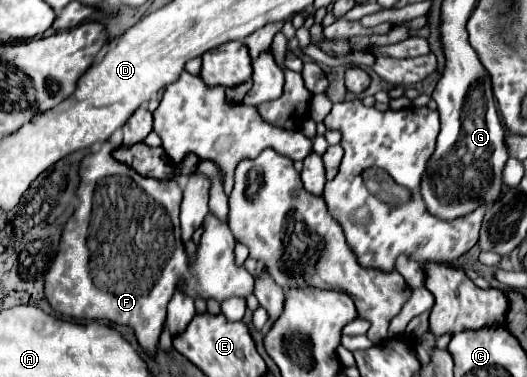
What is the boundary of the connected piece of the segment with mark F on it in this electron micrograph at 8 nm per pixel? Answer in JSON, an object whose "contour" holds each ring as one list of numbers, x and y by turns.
{"contour":[[111,141,103,143,97,153,85,155,79,163,79,187,77,199,79,205,75,213,67,219,61,231,59,251,45,271,45,299,53,311,75,317,97,321,97,317,115,321,119,325,127,325,135,331,137,343,147,353,149,359,155,359,159,337,165,325,167,303,171,301,175,289,179,287,185,295,197,299,215,299,225,301,233,295,249,295,253,289,253,275,235,263,233,247,235,239,227,223,219,221,213,215,204,219,204,233,195,251,195,261,189,263,189,255,183,249,180,227,180,204,183,197,177,181,159,181,149,179,125,163,117,163,113,159,113,151,121,145,113,145]]}

